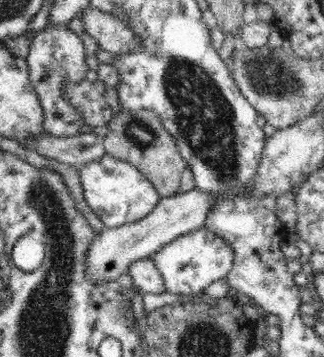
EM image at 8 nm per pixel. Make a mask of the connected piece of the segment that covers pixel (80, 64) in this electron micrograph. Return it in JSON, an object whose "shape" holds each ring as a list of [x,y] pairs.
{"shape":[[[67,23],[45,28],[36,33],[29,48],[29,56],[24,59],[28,66],[30,83],[34,86],[43,107],[44,129],[50,135],[61,138],[71,138],[81,134],[79,130],[84,125],[83,117],[79,116],[77,109],[62,97],[63,88],[67,84],[79,84],[85,79],[88,70],[84,43],[76,33],[68,29]]]}

